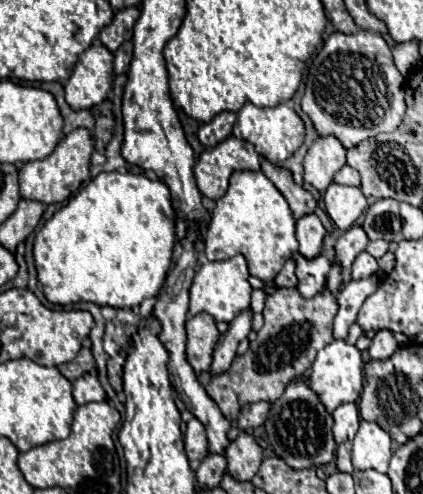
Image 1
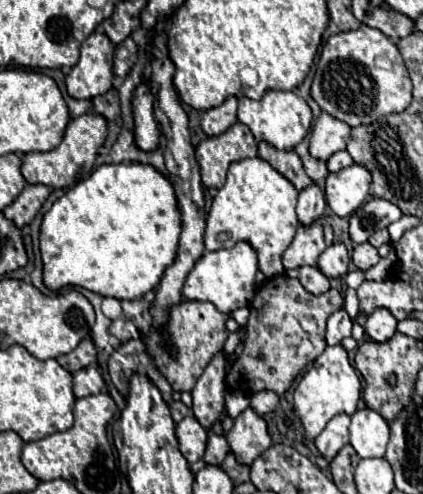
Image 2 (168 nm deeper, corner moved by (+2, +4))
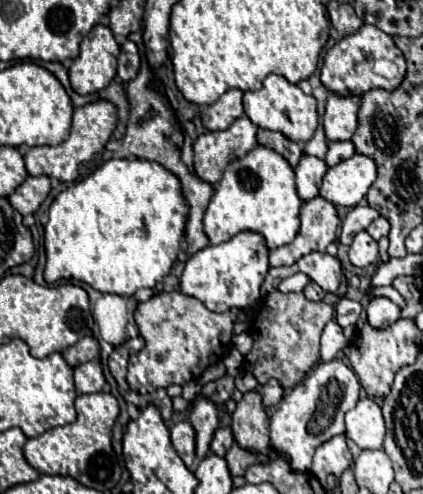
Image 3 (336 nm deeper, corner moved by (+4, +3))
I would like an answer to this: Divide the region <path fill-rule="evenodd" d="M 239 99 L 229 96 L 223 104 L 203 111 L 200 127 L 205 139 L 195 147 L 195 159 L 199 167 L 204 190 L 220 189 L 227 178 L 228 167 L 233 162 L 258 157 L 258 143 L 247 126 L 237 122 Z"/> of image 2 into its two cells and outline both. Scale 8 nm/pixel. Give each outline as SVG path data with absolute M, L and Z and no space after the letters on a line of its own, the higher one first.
M229 96L223 104L203 111L200 127L205 137L219 136L237 122L239 99Z
M240 122L234 123L226 132L219 134L219 136L205 137L202 142L199 142L197 147L195 147L195 159L199 167L204 190L222 188L226 182L228 167L233 162L246 158L257 158L258 143L248 127L240 124Z

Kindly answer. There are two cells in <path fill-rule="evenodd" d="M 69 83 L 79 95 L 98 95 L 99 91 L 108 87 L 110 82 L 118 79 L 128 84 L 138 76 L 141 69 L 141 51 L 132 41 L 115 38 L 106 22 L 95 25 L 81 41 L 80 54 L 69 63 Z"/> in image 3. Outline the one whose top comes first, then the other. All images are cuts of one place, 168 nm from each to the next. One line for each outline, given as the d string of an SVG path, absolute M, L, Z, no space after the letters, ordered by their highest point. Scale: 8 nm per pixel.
M106 22L95 25L81 41L80 54L69 63L69 83L79 95L98 95L99 91L108 87L117 79L117 58L120 54L120 39L115 38Z
M120 41L121 50L117 58L117 79L123 84L128 84L138 76L141 69L141 51L132 41Z

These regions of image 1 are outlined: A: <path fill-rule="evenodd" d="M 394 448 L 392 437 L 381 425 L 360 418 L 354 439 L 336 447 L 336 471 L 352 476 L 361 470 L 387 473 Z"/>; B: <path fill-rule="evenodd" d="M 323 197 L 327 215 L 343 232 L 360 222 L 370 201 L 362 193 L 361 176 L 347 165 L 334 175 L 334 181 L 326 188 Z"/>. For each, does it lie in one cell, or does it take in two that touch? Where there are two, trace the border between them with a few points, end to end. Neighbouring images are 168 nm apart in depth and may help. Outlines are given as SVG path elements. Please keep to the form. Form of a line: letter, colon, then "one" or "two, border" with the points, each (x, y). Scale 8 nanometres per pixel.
A: two, border (351, 440), (350, 460), (354, 471)
B: two, border (333, 181), (347, 185), (360, 187)

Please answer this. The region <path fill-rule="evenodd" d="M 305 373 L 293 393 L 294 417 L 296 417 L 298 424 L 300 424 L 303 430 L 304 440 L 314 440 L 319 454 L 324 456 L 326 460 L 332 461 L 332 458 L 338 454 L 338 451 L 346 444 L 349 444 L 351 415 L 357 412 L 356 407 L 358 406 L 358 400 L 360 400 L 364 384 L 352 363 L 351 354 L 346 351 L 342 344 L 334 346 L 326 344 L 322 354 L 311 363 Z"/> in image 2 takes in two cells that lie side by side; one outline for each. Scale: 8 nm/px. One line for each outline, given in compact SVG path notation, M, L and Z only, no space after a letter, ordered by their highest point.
M326 344L322 354L311 363L305 373L293 393L293 411L303 430L304 440L314 440L336 414L353 415L357 412L364 384L352 363L351 354L342 344Z
M341 413L333 416L323 432L316 436L315 446L319 454L328 461L338 454L346 444L349 444L349 427L351 424L351 415Z

